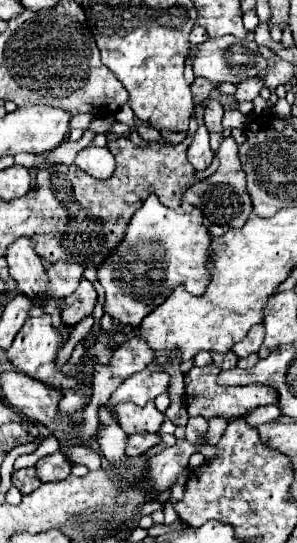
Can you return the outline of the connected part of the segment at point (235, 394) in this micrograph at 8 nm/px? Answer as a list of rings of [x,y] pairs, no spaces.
[[[193,366],[189,370],[189,374],[185,376],[185,402],[187,402],[187,412],[189,416],[203,416],[205,420],[211,420],[215,416],[219,418],[239,418],[239,416],[247,416],[249,410],[259,408],[259,406],[267,406],[267,404],[275,404],[277,402],[277,390],[271,386],[263,386],[263,384],[249,384],[249,386],[219,386],[215,382],[219,374],[219,368],[215,366]]]

